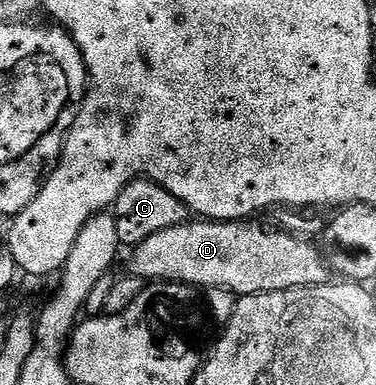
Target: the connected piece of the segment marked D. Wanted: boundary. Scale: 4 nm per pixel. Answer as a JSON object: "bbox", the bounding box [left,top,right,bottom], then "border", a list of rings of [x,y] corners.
{"bbox":[129,219,332,297],"border":[[[191,219],[189,221],[184,222],[183,225],[177,225],[176,227],[168,227],[168,231],[156,231],[156,235],[148,235],[148,239],[144,239],[139,245],[133,246],[132,252],[134,253],[130,257],[130,269],[129,272],[133,274],[135,277],[141,277],[150,283],[181,283],[183,285],[188,285],[191,287],[199,287],[198,285],[203,285],[206,291],[211,289],[226,289],[228,292],[237,295],[238,297],[247,297],[248,295],[256,295],[257,293],[271,293],[272,291],[284,291],[285,289],[299,289],[300,287],[304,287],[305,285],[324,285],[327,284],[331,280],[332,270],[323,254],[320,252],[319,246],[318,249],[313,245],[310,241],[305,241],[302,237],[293,237],[290,233],[281,233],[278,229],[265,229],[262,225],[250,225],[254,223],[247,223],[245,220],[240,221],[212,221],[209,219]]]}

